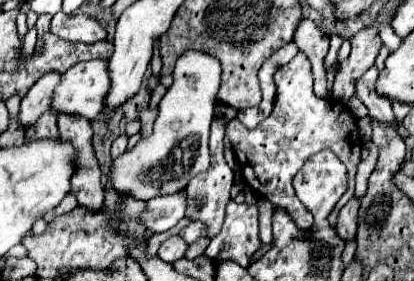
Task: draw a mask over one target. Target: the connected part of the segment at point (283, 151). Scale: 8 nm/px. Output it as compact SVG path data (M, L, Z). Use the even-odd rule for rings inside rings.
M298 50L298 54L288 64L280 66L274 74L274 82L276 82L276 102L272 114L266 120L262 120L254 130L248 130L240 120L234 118L226 124L226 136L232 142L232 150L236 154L236 162L242 170L246 184L262 198L268 198L274 204L274 208L288 210L294 222L302 226L302 230L310 230L312 216L304 208L304 204L296 198L296 192L292 188L296 172L302 168L306 158L310 158L310 154L330 148L348 168L348 190L342 196L344 206L354 194L354 174L360 160L362 140L356 120L344 104L324 100L314 94L312 66L304 52Z

